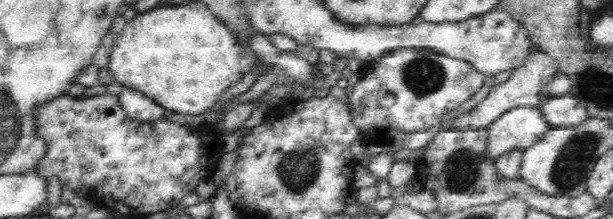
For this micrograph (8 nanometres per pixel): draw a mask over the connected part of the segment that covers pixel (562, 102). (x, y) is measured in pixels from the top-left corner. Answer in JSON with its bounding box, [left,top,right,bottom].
[539,92,588,126]

